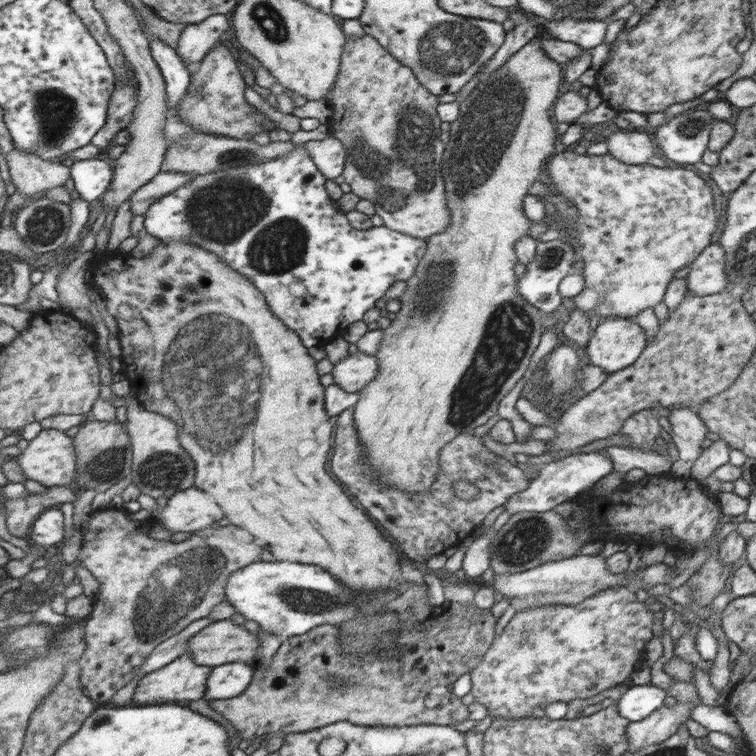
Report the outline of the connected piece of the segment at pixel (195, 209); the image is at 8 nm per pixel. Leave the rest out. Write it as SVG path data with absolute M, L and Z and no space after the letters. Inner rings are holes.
M295 145L291 151L277 156L275 159L269 159L268 162L250 166L235 166L191 178L179 189L161 196L147 207L147 211L142 214L143 228L149 236L153 236L160 242L189 242L207 252L213 252L225 266L233 268L237 274L243 274L262 292L270 314L283 322L289 330L295 332L303 346L307 348L331 346L331 342L335 342L335 338L343 337L343 334L347 333L348 326L355 326L355 322L363 322L363 318L367 318L367 314L371 314L371 310L375 310L375 306L379 306L379 302L383 302L383 298L387 298L387 294L391 294L391 286L395 286L395 282L399 282L399 280L407 282L409 277L414 276L415 269L418 268L419 261L423 259L426 252L426 240L399 234L383 225L372 226L365 230L353 228L347 222L347 210L343 210L343 206L339 206L339 198L329 198L327 191L323 190L323 182L325 182L325 176L312 162L309 151L301 145Z

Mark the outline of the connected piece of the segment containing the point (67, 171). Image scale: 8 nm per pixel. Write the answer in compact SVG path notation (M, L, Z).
M13 148L6 155L8 169L12 183L16 190L27 193L29 197L35 196L41 190L51 190L64 186L72 178L71 167L49 159L43 159L35 153Z

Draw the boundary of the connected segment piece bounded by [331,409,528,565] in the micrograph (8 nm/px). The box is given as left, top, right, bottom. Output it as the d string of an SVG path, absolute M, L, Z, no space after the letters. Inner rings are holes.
M345 409L334 419L335 446L334 450L331 450L331 470L335 470L339 482L343 482L351 490L351 494L355 494L359 504L367 506L367 514L371 514L371 518L375 518L379 526L387 530L403 555L413 564L422 565L429 558L462 542L481 524L489 512L507 502L507 498L527 488L528 478L523 471L516 465L511 465L505 458L489 452L482 442L469 432L459 434L459 437L453 438L439 450L439 470L427 492L407 494L403 490L383 486L379 482L379 476L373 482L369 470L359 462L363 446L359 444L358 431L355 430L353 410ZM487 463L500 467L503 476ZM457 480L467 480L475 486L478 490L477 497L463 500L455 496L452 485Z

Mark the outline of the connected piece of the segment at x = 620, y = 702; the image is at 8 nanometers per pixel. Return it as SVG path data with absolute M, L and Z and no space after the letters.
M650 684L630 685L614 704L621 718L637 722L659 709L666 695L665 690Z

